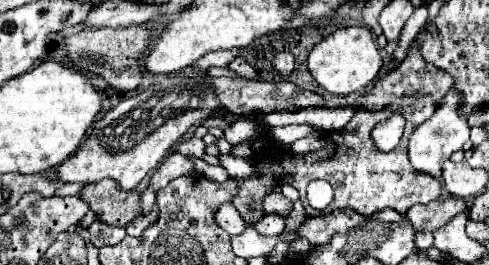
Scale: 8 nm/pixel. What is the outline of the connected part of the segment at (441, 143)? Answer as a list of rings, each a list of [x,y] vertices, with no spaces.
[[[452,90],[450,94],[444,96],[444,102],[436,108],[434,116],[416,128],[416,132],[410,138],[410,146],[408,146],[408,156],[410,156],[412,166],[416,166],[416,170],[432,174],[434,178],[440,178],[442,176],[442,162],[448,160],[456,150],[460,150],[462,144],[470,138],[468,118],[458,116],[458,110],[462,108],[462,104],[464,104],[462,94],[458,90]]]

